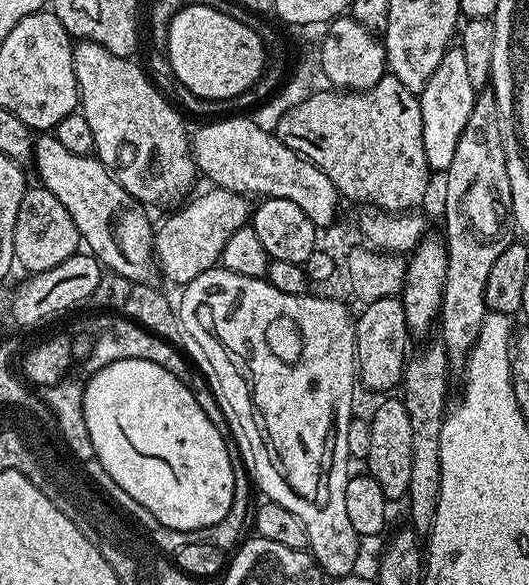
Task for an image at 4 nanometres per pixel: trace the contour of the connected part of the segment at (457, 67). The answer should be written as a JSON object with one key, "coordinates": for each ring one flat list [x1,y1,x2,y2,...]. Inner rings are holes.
{"coordinates":[[450,45,448,52,439,62,439,68,431,74,431,80,419,95,421,99,421,115,423,116,423,152,427,156,430,171,444,172,449,169,451,160,455,160,455,148,473,111,478,91,473,89,467,73,466,57,460,45]]}

